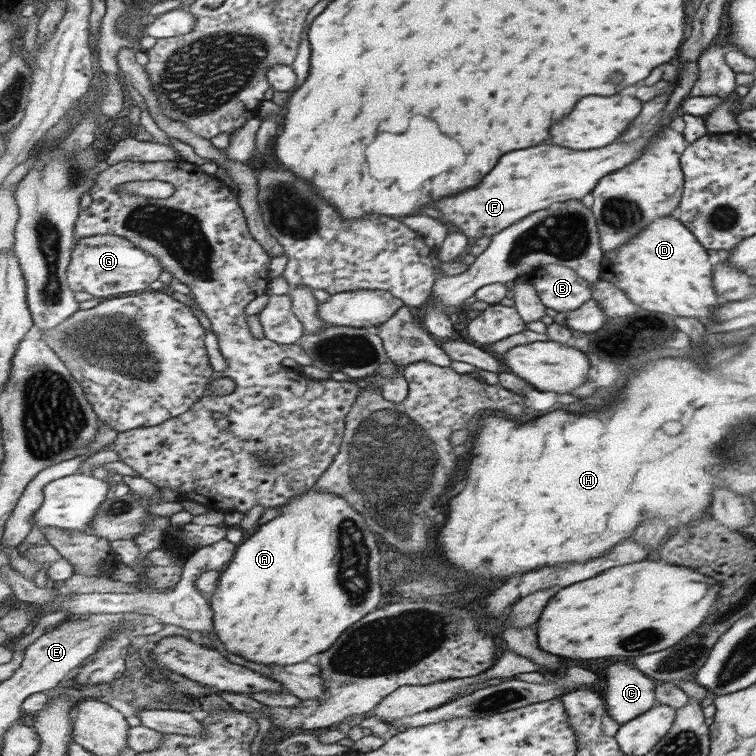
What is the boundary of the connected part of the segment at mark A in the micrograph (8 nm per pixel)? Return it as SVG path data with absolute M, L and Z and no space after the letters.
M317 488L309 493L303 494L287 502L285 506L277 507L281 514L268 523L259 527L254 534L245 539L238 545L237 552L228 567L222 572L219 579L217 591L209 600L213 612L215 612L215 632L219 634L224 648L243 656L245 660L259 662L259 664L299 664L309 660L311 656L317 656L327 652L339 640L347 629L350 629L355 623L371 614L373 610L379 608L379 602L383 598L383 588L381 588L381 550L377 544L375 534L369 530L368 523L363 520L359 510L357 510L346 499L339 496L318 492Z

